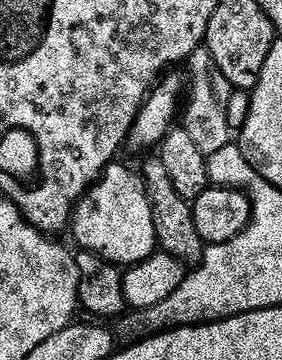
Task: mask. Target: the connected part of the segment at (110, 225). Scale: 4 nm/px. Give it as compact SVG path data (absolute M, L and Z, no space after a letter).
M112 162L99 177L99 183L83 195L73 217L73 232L75 228L75 240L82 251L97 254L110 264L134 266L157 251L153 210L142 175L119 163Z

